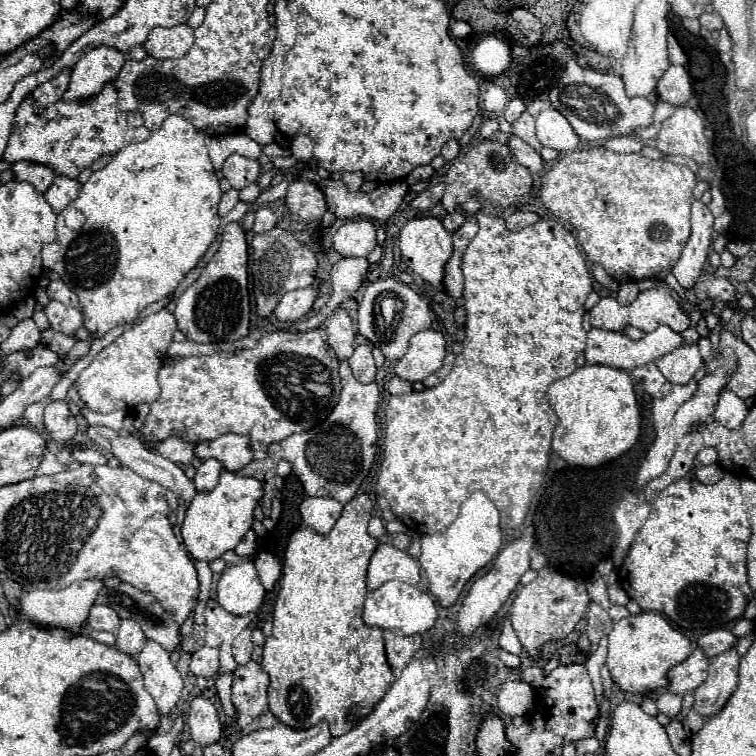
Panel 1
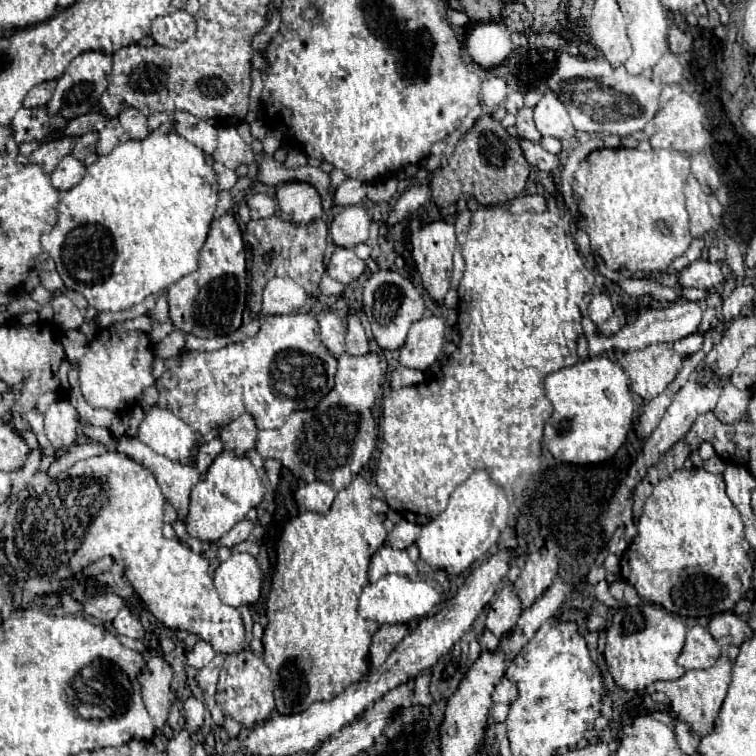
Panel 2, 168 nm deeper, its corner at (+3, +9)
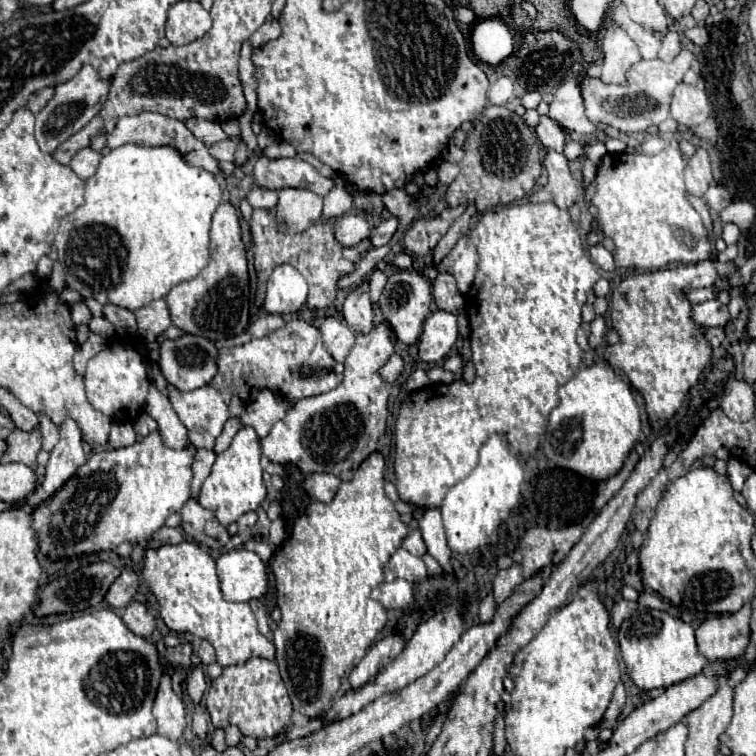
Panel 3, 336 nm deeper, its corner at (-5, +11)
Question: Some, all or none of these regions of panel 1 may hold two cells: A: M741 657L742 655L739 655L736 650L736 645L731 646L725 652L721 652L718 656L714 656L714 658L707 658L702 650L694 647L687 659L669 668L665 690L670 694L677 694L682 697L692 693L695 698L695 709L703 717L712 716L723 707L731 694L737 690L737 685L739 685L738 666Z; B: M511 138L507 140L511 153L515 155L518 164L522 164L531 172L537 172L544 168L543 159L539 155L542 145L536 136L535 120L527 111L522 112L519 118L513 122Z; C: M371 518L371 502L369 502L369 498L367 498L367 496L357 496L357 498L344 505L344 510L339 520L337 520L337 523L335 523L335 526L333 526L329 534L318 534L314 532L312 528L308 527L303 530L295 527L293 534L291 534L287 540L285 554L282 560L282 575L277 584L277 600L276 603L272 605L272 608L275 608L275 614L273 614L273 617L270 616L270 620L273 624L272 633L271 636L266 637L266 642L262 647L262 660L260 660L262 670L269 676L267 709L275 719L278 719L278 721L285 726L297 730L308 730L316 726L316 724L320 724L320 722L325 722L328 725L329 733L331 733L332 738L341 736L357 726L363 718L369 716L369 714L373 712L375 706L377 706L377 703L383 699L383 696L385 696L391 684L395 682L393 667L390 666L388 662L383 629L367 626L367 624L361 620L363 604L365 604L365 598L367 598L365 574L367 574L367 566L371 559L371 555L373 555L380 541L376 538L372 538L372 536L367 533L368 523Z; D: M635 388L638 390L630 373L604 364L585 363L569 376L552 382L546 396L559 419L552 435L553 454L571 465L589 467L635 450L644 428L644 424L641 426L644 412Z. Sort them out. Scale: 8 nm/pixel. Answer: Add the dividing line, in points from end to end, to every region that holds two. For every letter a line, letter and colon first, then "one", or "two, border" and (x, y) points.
A: two, border (710, 658), (704, 680), (691, 692)
B: two, border (511, 135), (517, 135), (538, 151)
C: one
D: one

